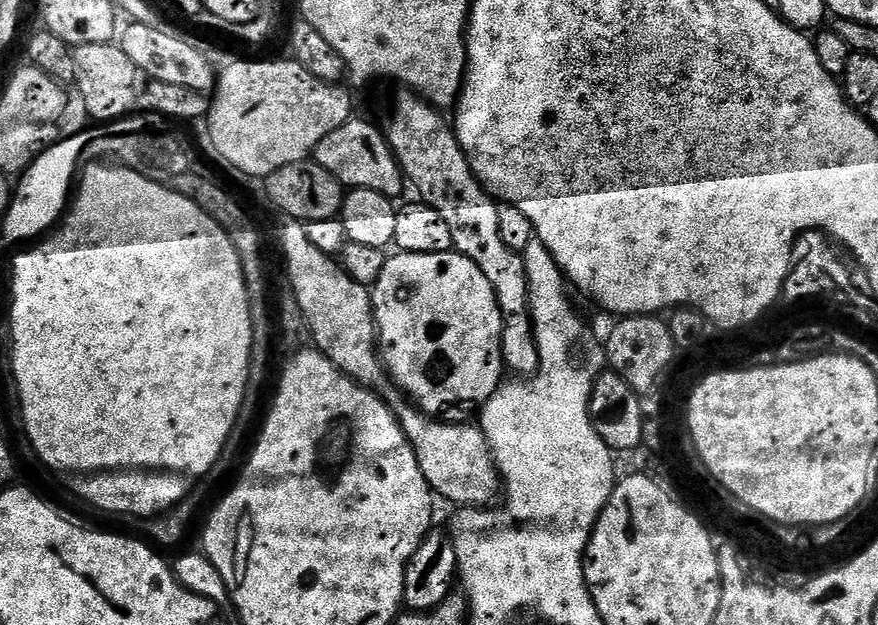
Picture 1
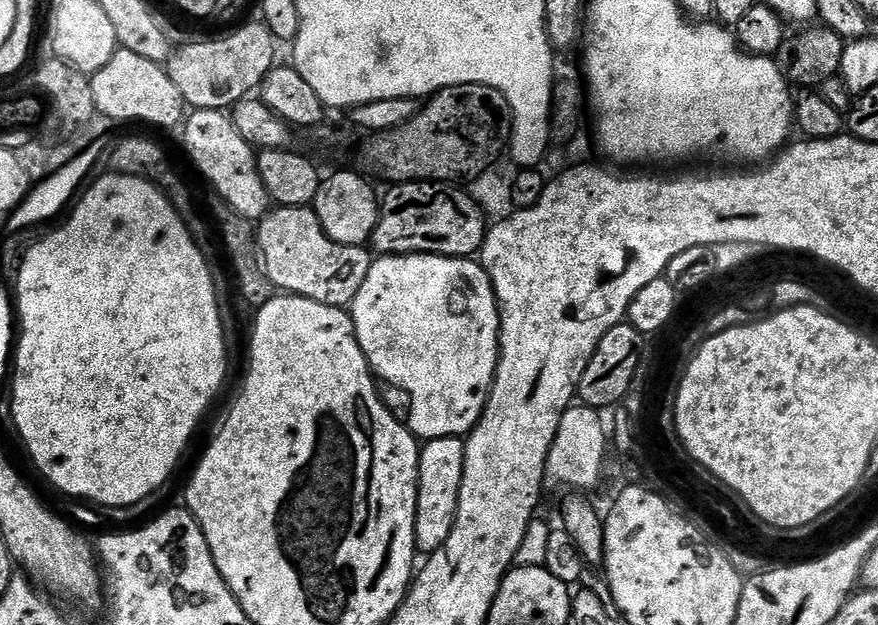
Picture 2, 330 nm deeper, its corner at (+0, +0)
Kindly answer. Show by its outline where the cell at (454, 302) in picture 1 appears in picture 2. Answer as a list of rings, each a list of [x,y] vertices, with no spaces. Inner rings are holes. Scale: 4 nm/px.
[[[427,254],[380,256],[373,259],[370,274],[366,274],[366,282],[362,282],[362,290],[358,290],[358,294],[352,299],[350,315],[356,331],[356,341],[358,346],[362,346],[362,354],[366,354],[368,365],[371,366],[373,373],[381,381],[384,379],[386,383],[401,388],[412,399],[412,405],[408,408],[408,420],[406,419],[408,431],[424,442],[451,436],[467,437],[482,418],[484,407],[488,405],[488,395],[492,393],[492,384],[496,381],[496,367],[500,361],[500,308],[496,305],[492,283],[482,265],[475,259],[459,256],[429,256]]]

